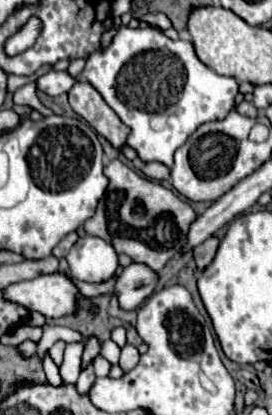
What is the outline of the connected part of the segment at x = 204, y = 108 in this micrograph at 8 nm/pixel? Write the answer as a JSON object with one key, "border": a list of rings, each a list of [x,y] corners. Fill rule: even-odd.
{"border":[[[121,25],[113,35],[109,47],[99,49],[87,57],[85,69],[81,73],[105,99],[105,103],[119,115],[119,119],[129,127],[125,145],[133,147],[143,163],[159,161],[167,167],[173,165],[173,153],[189,139],[189,135],[207,121],[221,121],[235,107],[237,81],[225,77],[203,65],[195,53],[191,41],[179,39],[171,41],[159,27],[139,27],[131,29]]]}

